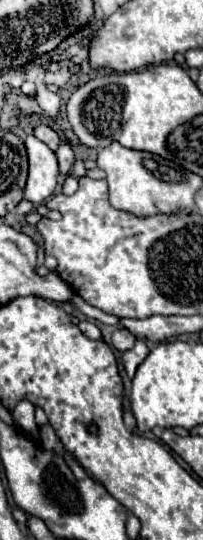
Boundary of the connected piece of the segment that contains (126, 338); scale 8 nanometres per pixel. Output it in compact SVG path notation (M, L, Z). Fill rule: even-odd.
M117 328L113 332L113 346L119 350L119 352L125 352L125 350L131 350L133 344L135 344L135 336L127 330L127 328Z

